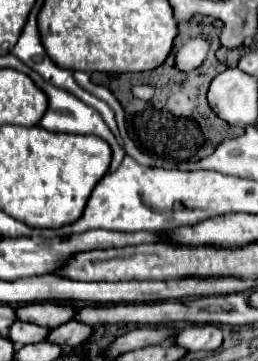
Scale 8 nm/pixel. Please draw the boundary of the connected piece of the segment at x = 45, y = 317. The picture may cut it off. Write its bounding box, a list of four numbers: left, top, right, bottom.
[16,303,78,329]

